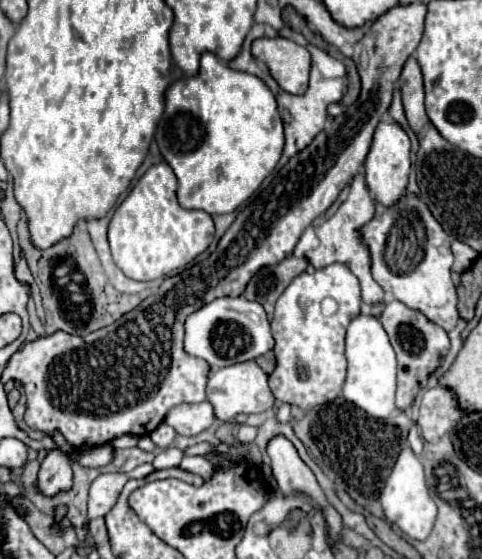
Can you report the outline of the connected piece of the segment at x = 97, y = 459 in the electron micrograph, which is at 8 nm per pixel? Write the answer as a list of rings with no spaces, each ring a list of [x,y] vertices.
[[[105,444],[105,446],[91,450],[91,452],[87,450],[87,454],[71,452],[69,458],[81,466],[87,466],[87,468],[103,468],[113,460],[113,454],[115,454],[115,448],[111,444]]]

